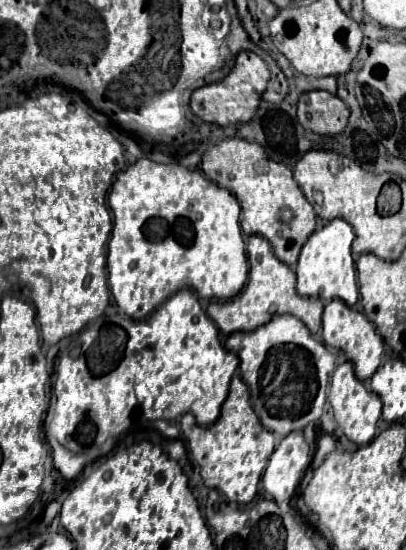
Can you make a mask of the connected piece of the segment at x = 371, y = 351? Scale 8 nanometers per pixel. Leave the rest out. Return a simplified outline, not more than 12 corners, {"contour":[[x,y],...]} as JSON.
{"contour":[[339,299],[323,311],[321,337],[359,379],[381,365],[383,339],[365,313]]}

